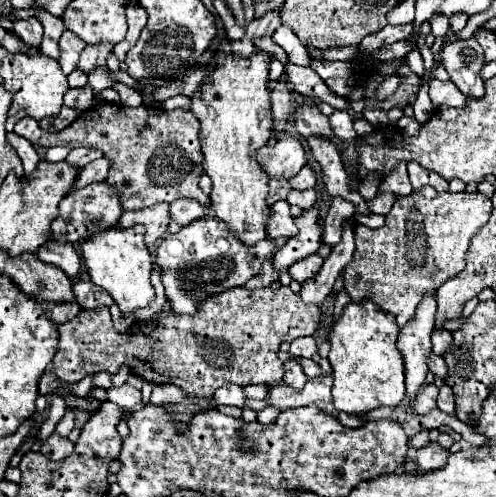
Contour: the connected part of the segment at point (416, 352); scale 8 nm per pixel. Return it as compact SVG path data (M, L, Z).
M423 296L421 304L417 306L417 316L405 324L399 334L397 348L405 358L405 386L407 386L407 400L419 394L425 384L427 368L427 354L431 352L431 330L435 326L435 312L437 302L435 296Z

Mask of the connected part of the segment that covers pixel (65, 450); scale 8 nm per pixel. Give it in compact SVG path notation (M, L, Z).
M55 432L41 444L39 452L43 456L47 456L49 460L63 460L69 456L69 452L73 452L75 444L69 440L69 438L63 438L63 436L57 436Z

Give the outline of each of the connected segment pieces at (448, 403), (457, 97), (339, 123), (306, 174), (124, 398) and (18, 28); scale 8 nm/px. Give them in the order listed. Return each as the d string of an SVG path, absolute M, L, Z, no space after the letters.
M447 384L441 386L439 396L437 396L437 408L443 410L445 414L455 414L455 400L453 400L453 392Z
M431 80L429 86L429 98L435 104L435 108L443 108L443 106L451 106L451 108L461 108L465 106L465 96L455 88L455 84L449 82L439 82L439 80Z
M335 110L329 118L331 122L331 128L333 128L333 134L339 138L339 140L357 140L357 132L353 128L353 118L347 114L347 112L341 112L341 110Z
M303 166L291 180L289 180L291 188L295 190L307 190L315 186L315 172L311 170L311 166Z
M123 384L119 388L109 388L107 394L109 394L109 400L121 406L125 412L133 412L141 404L141 390L129 384Z
M37 18L29 20L15 20L13 22L13 32L27 44L41 44L43 38L43 24Z

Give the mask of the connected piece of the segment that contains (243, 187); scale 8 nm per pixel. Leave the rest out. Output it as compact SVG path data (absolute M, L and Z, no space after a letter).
M221 40L211 64L215 68L203 78L199 90L193 92L189 108L201 122L199 140L205 156L203 170L213 182L211 208L241 242L257 244L265 238L265 222L269 216L269 176L265 176L253 156L273 136L273 116L267 90L269 58L265 52L255 50L249 58L235 62L229 40Z

